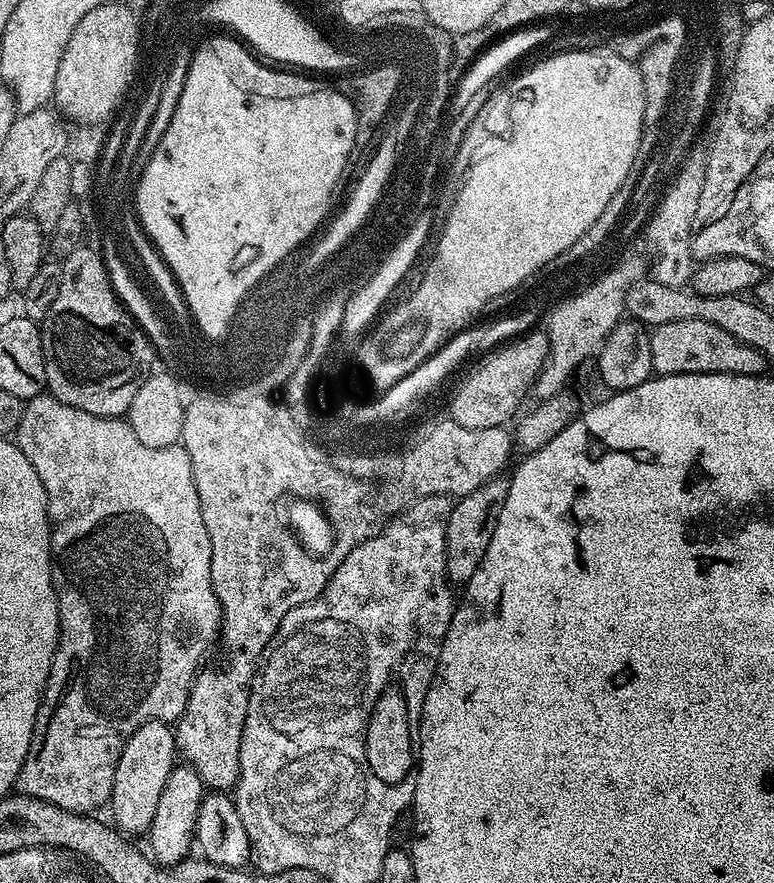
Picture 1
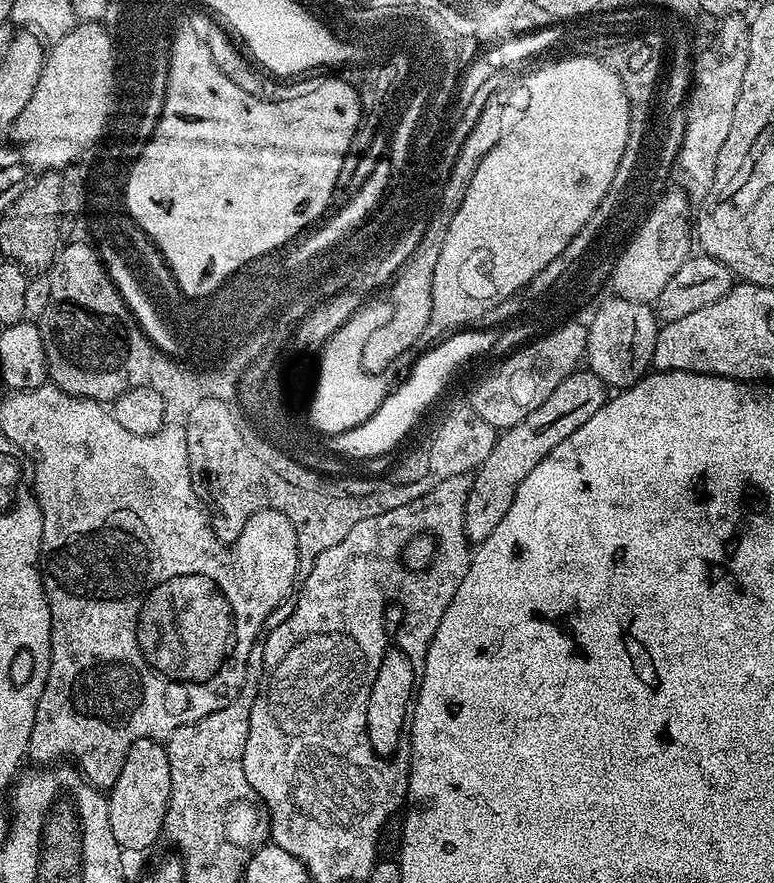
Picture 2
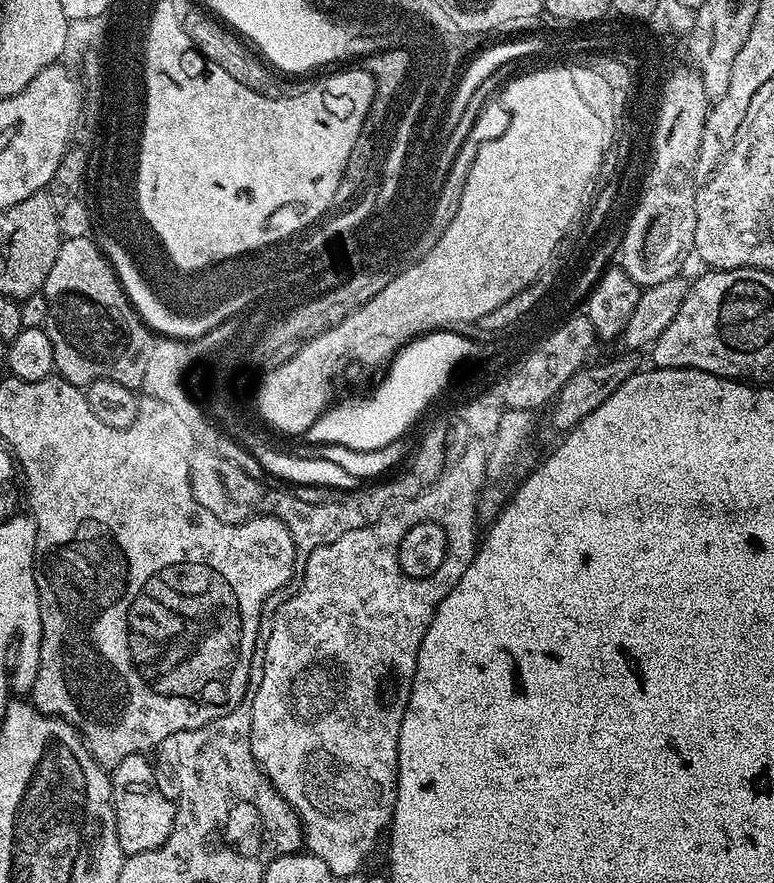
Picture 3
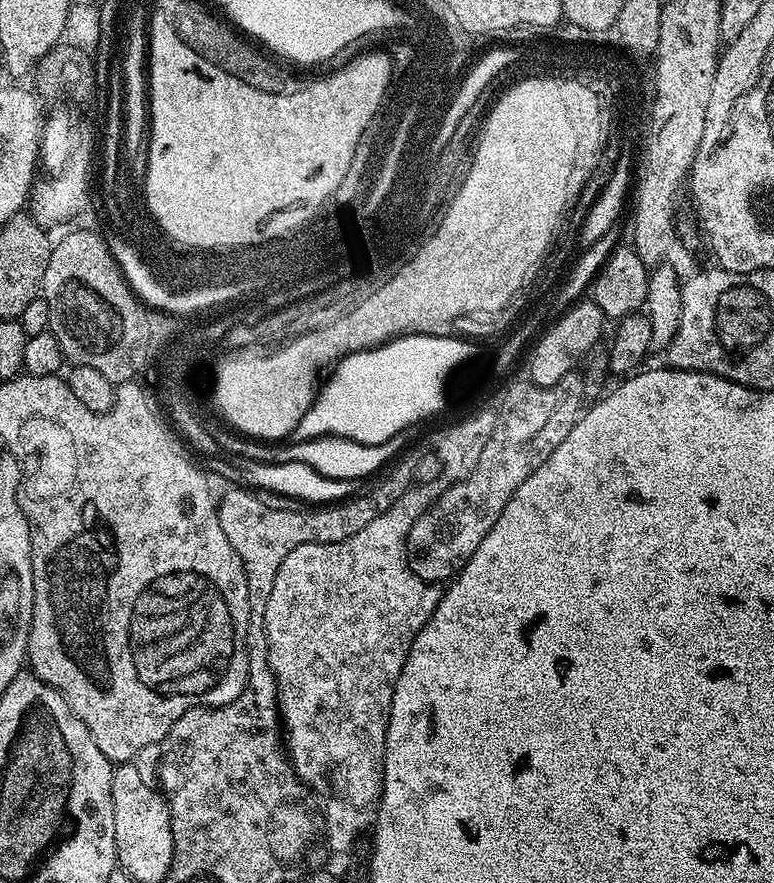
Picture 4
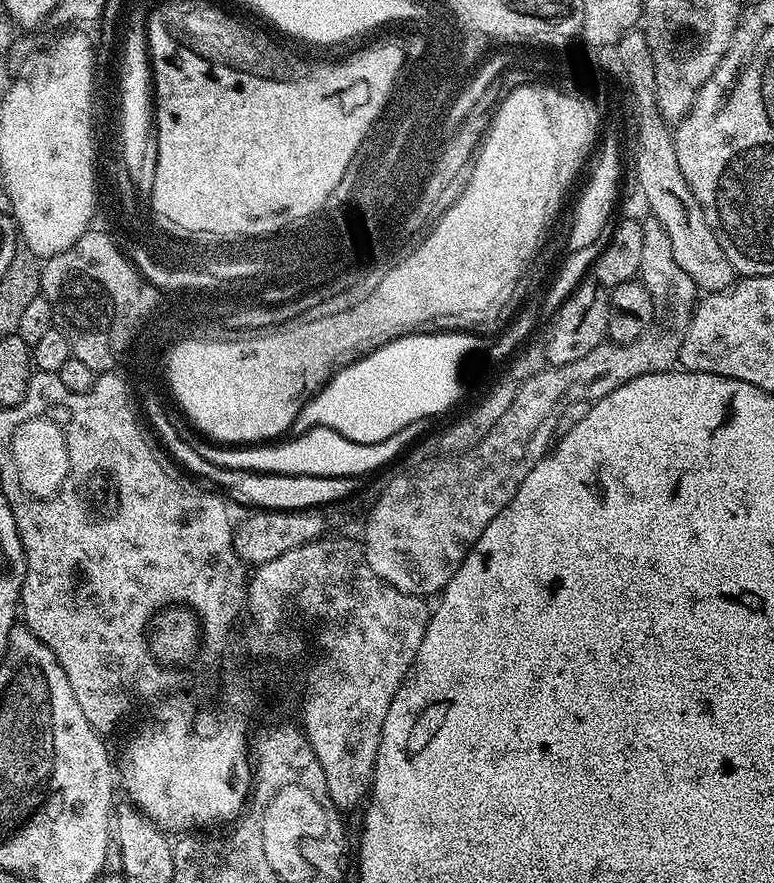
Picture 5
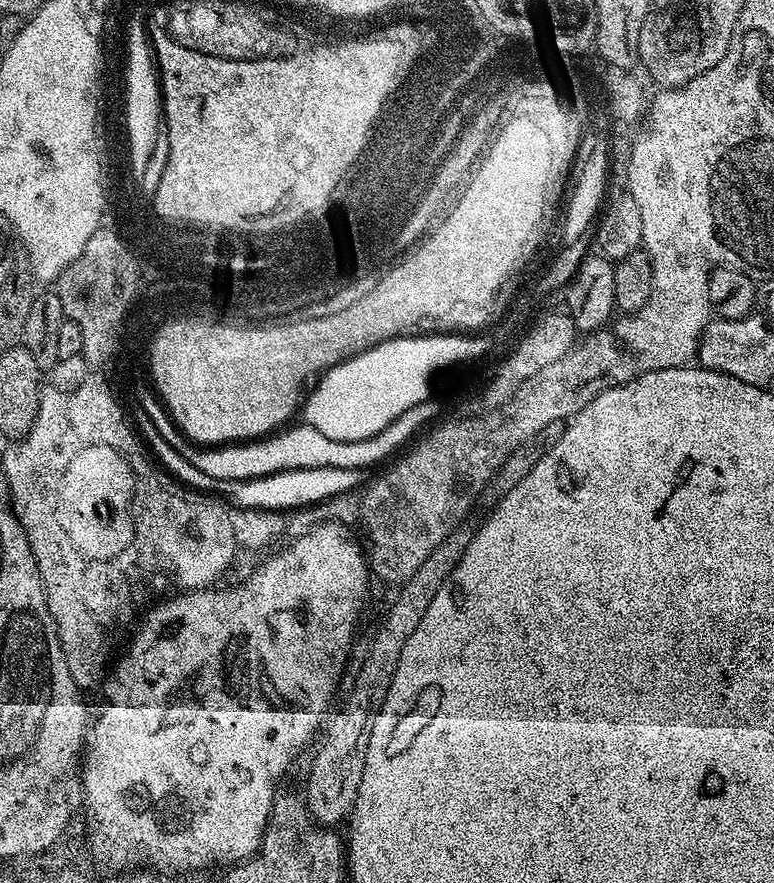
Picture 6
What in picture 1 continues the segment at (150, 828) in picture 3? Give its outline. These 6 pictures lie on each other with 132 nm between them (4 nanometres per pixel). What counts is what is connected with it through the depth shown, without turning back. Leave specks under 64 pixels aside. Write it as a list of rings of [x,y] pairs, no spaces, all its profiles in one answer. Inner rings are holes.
[[[151,720],[138,726],[134,734],[130,734],[126,746],[122,746],[122,754],[114,770],[114,786],[110,801],[112,816],[117,824],[115,827],[121,833],[140,832],[144,834],[151,828],[154,822],[154,810],[158,810],[158,798],[162,798],[166,778],[170,778],[174,761],[177,759],[175,756],[178,756],[176,734],[165,721]]]

